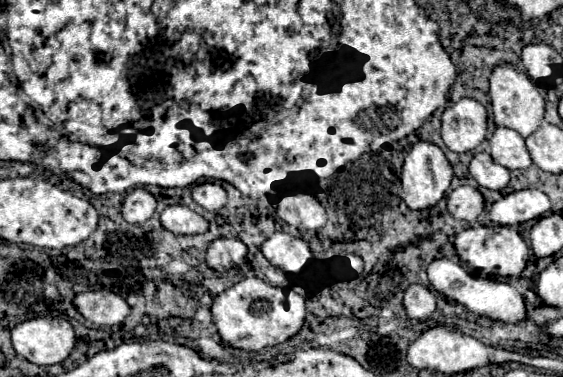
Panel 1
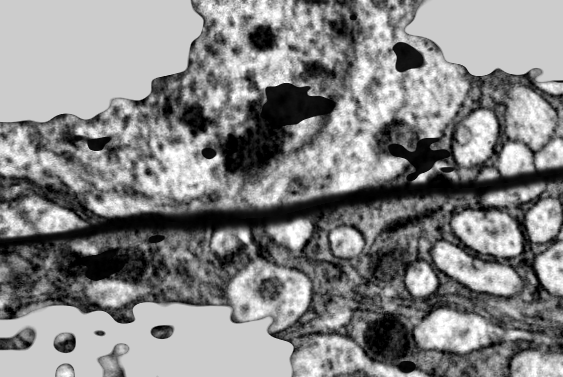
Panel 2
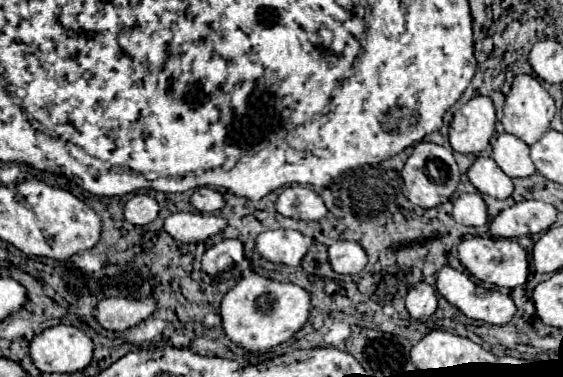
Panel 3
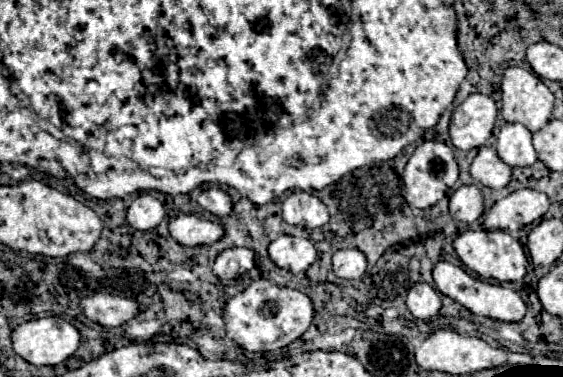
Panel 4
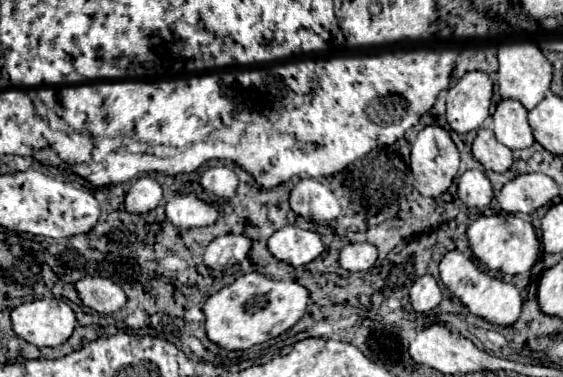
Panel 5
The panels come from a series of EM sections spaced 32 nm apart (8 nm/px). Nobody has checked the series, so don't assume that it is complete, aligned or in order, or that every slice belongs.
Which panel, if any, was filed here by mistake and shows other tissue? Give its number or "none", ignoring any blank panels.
none

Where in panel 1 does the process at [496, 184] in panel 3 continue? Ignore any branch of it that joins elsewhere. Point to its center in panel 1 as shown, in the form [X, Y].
[495, 177]

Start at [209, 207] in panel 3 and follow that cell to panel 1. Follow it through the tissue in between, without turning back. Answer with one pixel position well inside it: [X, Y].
[211, 197]

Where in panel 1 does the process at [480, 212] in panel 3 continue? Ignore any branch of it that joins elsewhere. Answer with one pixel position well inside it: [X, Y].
[466, 203]

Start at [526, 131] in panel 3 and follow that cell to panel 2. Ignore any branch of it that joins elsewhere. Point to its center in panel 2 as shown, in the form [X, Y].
[529, 118]

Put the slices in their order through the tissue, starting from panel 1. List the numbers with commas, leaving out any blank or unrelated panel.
1, 5, 4, 2, 3

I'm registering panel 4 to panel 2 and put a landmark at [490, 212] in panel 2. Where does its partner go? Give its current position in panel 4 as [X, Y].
[492, 233]

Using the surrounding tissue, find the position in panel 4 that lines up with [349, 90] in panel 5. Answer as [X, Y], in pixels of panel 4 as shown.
[351, 102]

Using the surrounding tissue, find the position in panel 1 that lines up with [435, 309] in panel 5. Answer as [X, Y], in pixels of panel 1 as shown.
[432, 313]

